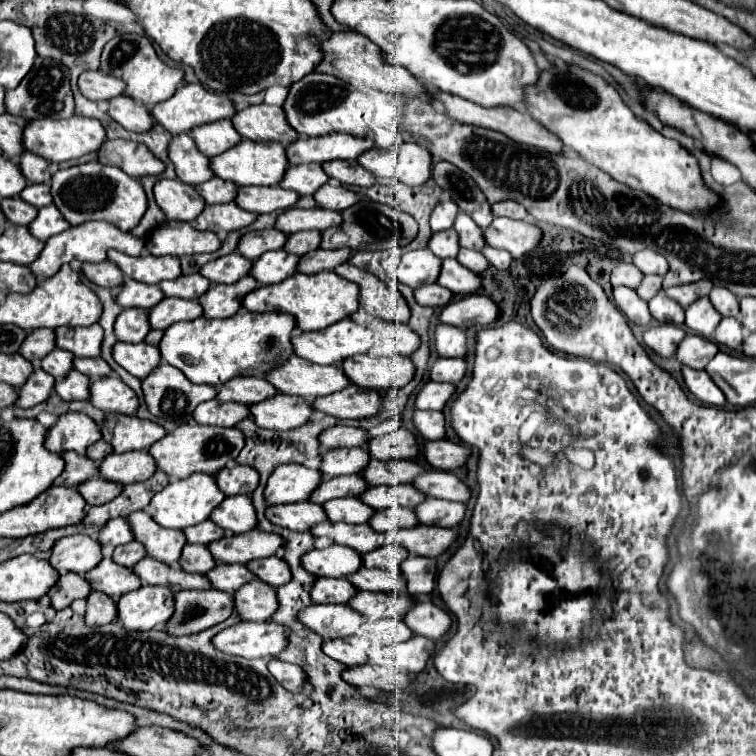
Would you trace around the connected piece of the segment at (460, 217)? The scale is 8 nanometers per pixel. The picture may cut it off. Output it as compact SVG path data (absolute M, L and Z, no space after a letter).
M459 212L459 214L457 214L455 230L457 230L457 234L459 234L459 244L461 244L463 248L481 250L481 248L485 246L483 228L479 228L465 212Z

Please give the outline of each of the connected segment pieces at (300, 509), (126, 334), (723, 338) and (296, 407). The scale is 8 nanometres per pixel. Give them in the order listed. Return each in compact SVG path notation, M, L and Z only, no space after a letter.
M299 502L299 504L283 504L283 506L269 506L267 518L283 528L289 530L309 530L311 526L327 520L325 510L313 502Z
M125 308L115 320L115 336L121 342L143 342L151 330L145 308Z
M723 318L715 330L713 340L737 350L739 342L743 342L743 326L735 318Z
M277 394L275 398L269 398L267 402L259 402L251 406L249 410L257 426L279 430L279 432L305 426L315 414L315 408L309 400L295 398L289 394Z

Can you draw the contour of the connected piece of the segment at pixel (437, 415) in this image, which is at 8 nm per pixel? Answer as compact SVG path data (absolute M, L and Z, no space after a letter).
M417 410L413 422L425 440L443 440L447 436L445 430L445 416L443 412L431 410Z

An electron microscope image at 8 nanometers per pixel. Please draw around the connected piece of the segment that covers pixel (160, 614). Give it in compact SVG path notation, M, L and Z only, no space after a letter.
M141 586L139 590L127 592L119 598L117 602L119 608L119 622L127 628L127 630L151 630L155 626L163 628L167 618L171 618L173 610L175 610L175 598L171 588L165 586Z

